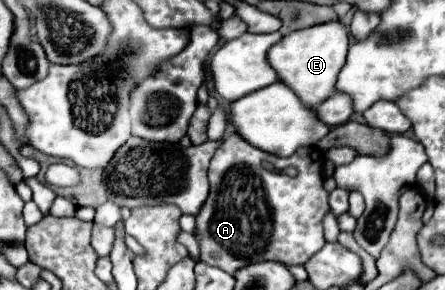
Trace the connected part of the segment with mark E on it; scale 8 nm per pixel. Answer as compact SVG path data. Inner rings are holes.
M334 20L302 28L284 36L268 52L268 62L272 64L272 68L276 68L280 80L286 82L306 104L318 106L336 92L336 78L346 62L348 46L350 46L350 32L340 20Z

